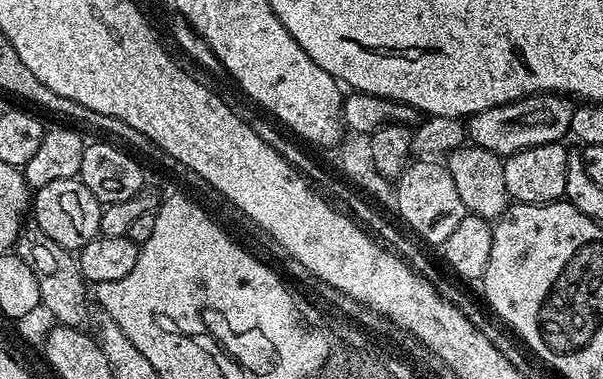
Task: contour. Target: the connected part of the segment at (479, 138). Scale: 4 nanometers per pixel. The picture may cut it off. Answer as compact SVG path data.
M550 92L548 94L526 94L524 98L519 98L515 102L508 102L495 108L487 108L478 114L468 115L467 118L467 138L470 143L487 152L498 156L508 156L526 150L539 144L551 144L561 142L564 134L571 131L571 116L575 109L574 103L570 101L564 93Z

